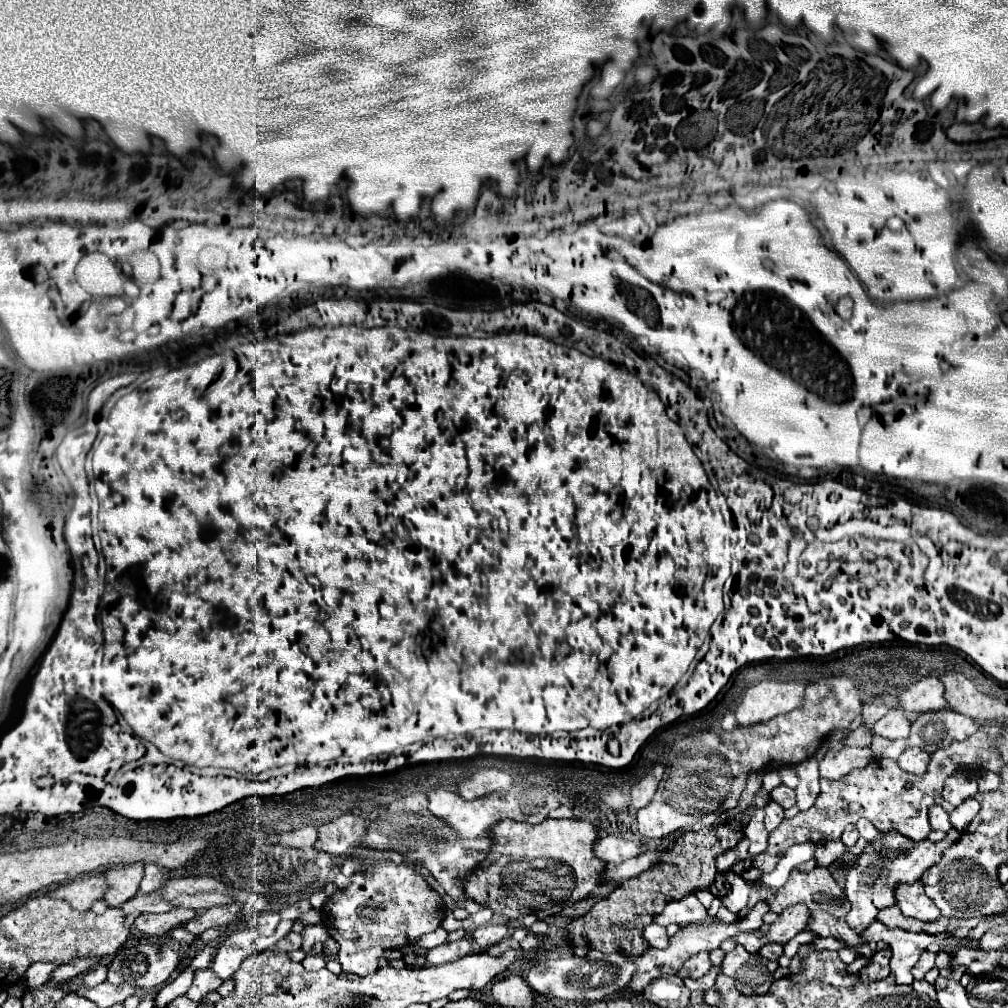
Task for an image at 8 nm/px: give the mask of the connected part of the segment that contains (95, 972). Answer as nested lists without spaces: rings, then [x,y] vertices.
[[[99,963],[97,967],[89,969],[89,971],[83,975],[81,985],[83,985],[83,987],[95,987],[95,985],[99,985],[99,983],[105,981],[105,975],[107,975],[107,965],[105,965],[105,963]]]

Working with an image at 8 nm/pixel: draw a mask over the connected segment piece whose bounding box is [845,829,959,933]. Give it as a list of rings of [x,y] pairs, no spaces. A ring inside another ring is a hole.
[[[951,829],[943,841],[933,843],[929,839],[925,841],[913,841],[905,839],[897,831],[889,831],[885,835],[879,835],[871,843],[867,843],[865,851],[847,867],[845,875],[845,893],[851,903],[851,911],[847,913],[847,925],[855,931],[861,933],[869,923],[875,921],[877,913],[885,907],[895,905],[895,887],[899,883],[915,883],[919,877],[939,863],[941,853],[951,847],[959,839],[959,831]]]

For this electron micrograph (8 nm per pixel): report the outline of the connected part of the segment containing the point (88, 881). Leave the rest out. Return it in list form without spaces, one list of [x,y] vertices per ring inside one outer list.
[[[87,875],[87,877],[73,879],[71,883],[59,885],[55,891],[51,891],[51,897],[67,901],[77,911],[87,911],[91,909],[93,901],[103,899],[105,887],[107,883],[103,875]]]

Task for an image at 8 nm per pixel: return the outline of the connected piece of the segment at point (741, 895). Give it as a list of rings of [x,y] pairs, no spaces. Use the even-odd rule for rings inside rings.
[[[731,869],[729,871],[725,871],[725,877],[727,877],[727,883],[731,885],[731,893],[729,895],[725,895],[721,901],[715,897],[712,904],[717,901],[719,903],[719,908],[723,905],[723,907],[727,907],[729,911],[741,911],[741,907],[745,907],[745,903],[747,903],[747,895],[749,895],[749,891],[751,891],[751,885],[749,883],[745,883],[737,873],[733,873]]]

